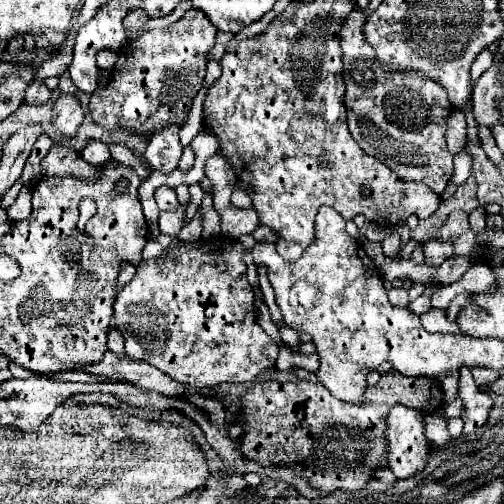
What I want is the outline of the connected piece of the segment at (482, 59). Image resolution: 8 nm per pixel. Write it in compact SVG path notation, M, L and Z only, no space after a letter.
M484 49L484 51L476 57L476 61L472 63L472 69L470 69L470 85L472 85L472 87L476 85L476 81L480 79L480 75L482 75L490 65L492 65L492 51Z

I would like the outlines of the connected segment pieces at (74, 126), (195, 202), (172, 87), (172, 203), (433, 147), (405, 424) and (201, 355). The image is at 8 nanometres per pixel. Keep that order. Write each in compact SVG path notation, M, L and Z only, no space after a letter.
M74 95L58 97L52 109L52 123L60 135L76 137L82 119L84 119L84 109L80 107L80 101Z
M198 183L190 185L190 205L188 205L188 213L186 213L184 225L188 225L188 223L192 221L192 217L196 215L196 211L198 211L198 207L200 207L200 201L202 201L202 197L204 197L204 191L200 189L200 185L198 185Z
M188 9L180 21L166 29L150 29L142 37L134 41L126 41L118 49L118 61L114 65L114 75L106 89L96 89L96 93L90 97L88 111L96 125L104 127L108 133L116 131L118 127L128 129L132 135L152 137L160 131L164 131L170 125L182 127L188 111L192 107L194 97L204 85L206 77L206 63L208 53L216 43L216 27L208 21L208 17L200 9Z
M158 187L154 191L154 199L156 199L156 205L158 205L160 211L174 211L176 205L178 205L176 193L170 187Z
M350 13L342 29L348 129L364 153L376 157L408 181L426 183L440 195L453 173L453 155L444 137L452 109L446 89L420 71L392 71L382 65L362 35L364 23L364 13Z
M396 405L387 419L388 461L396 477L408 479L428 465L430 443L424 435L424 417L415 409Z
M218 235L214 239L176 241L174 257L144 261L134 279L118 291L114 301L114 327L126 339L126 355L146 361L170 379L202 389L222 383L254 381L262 371L274 367L278 345L256 323L252 311L252 285L246 279L244 249L236 239Z

